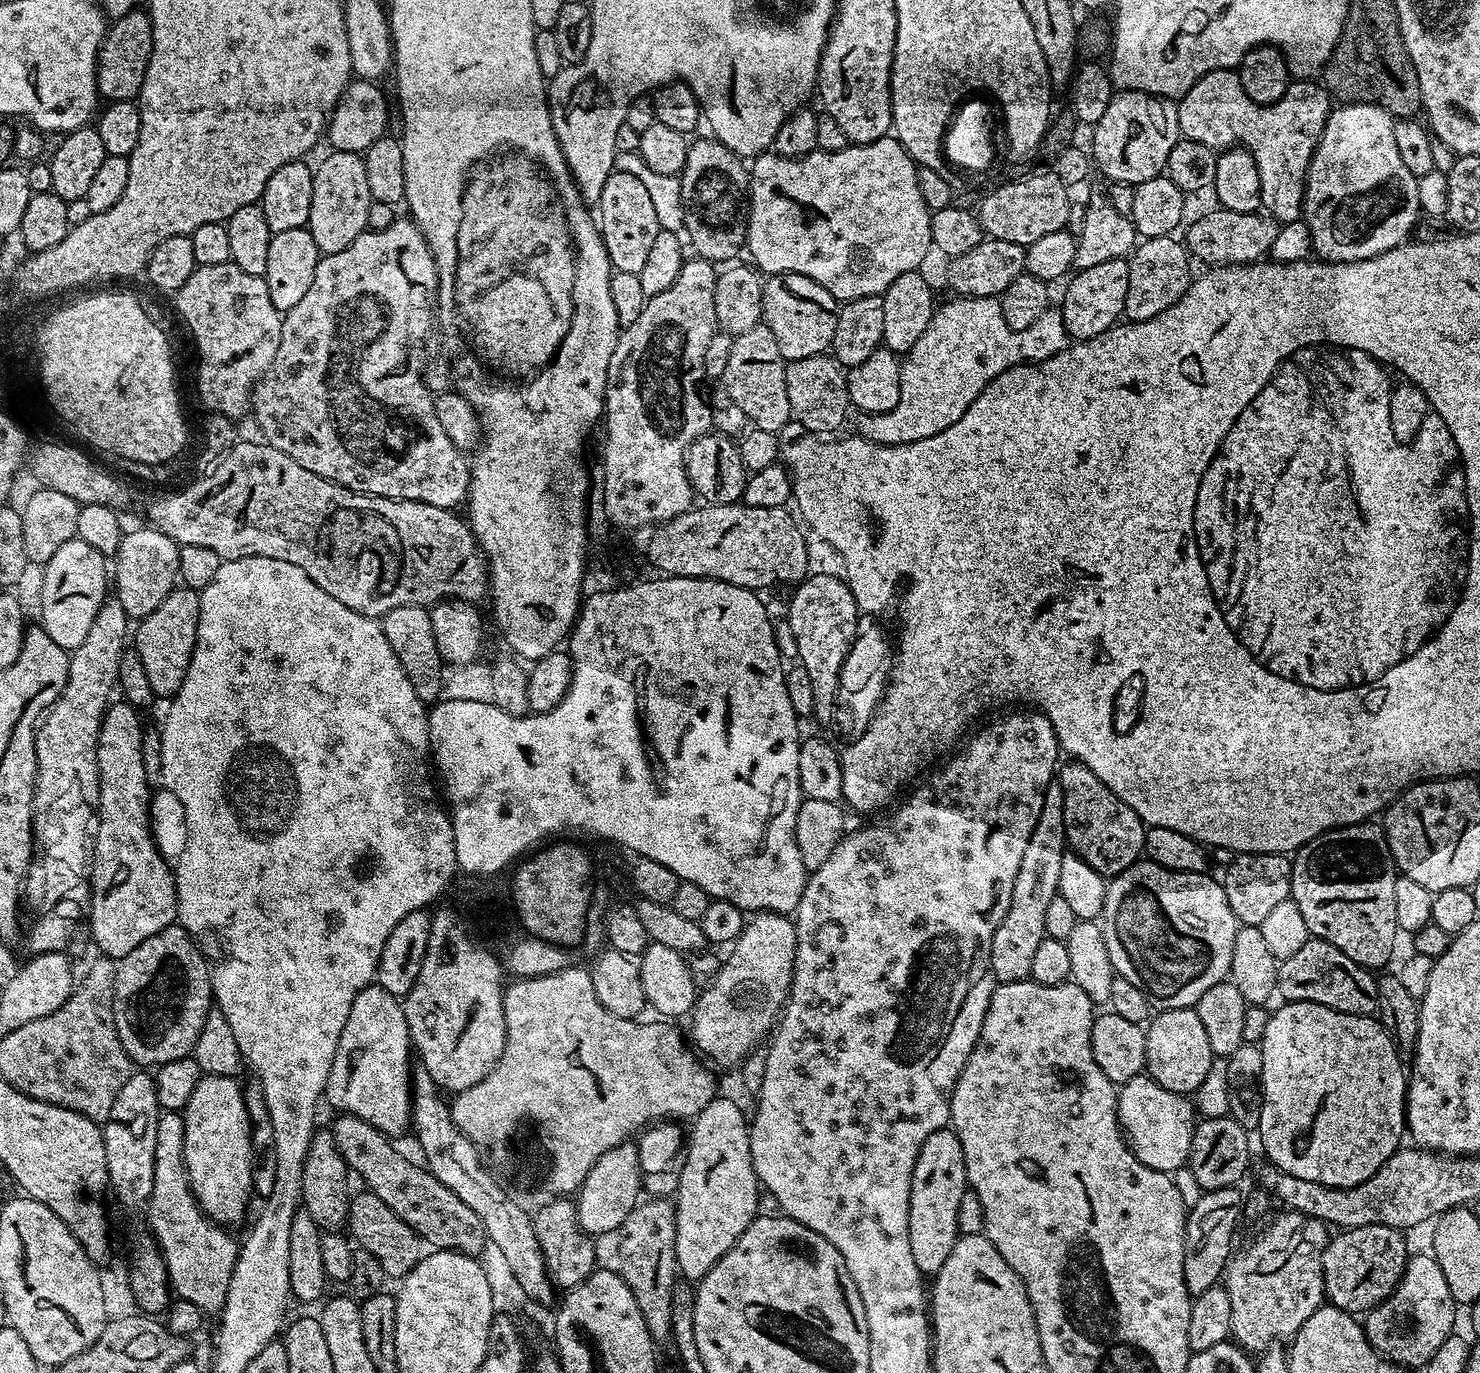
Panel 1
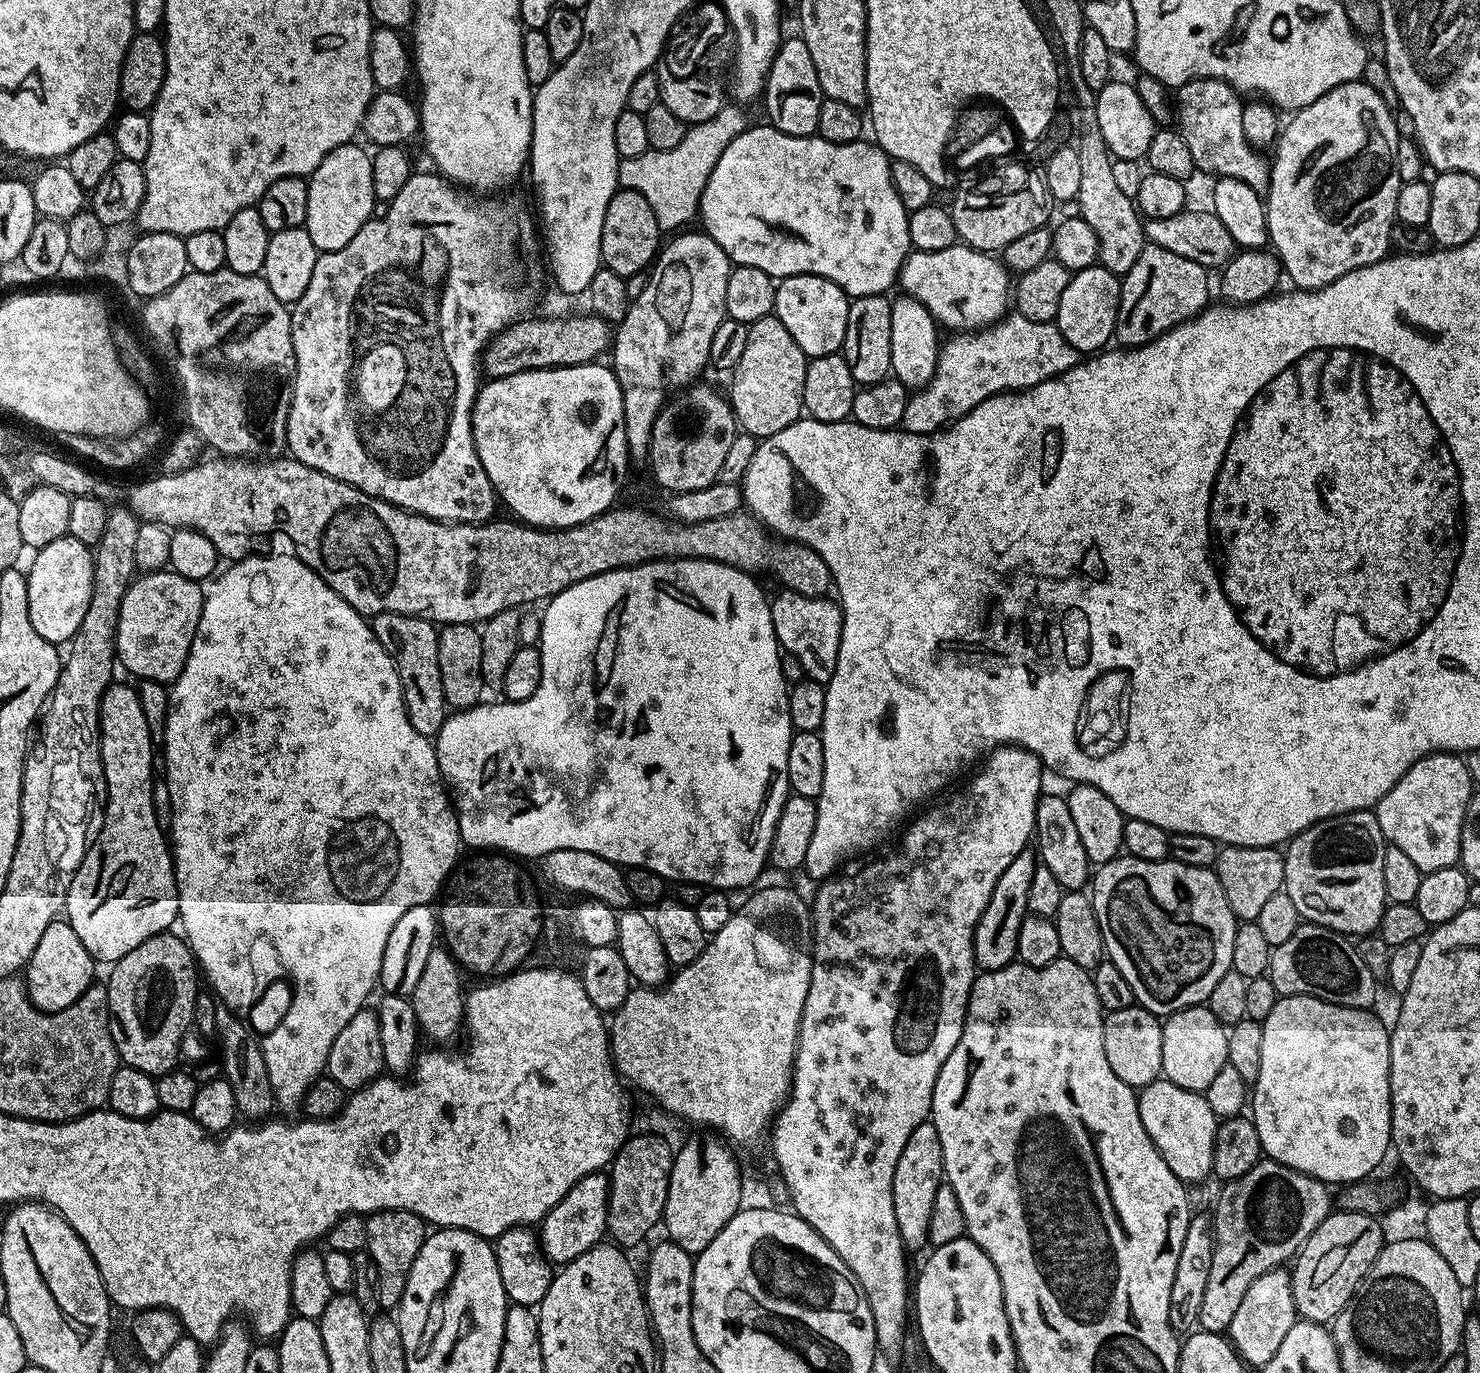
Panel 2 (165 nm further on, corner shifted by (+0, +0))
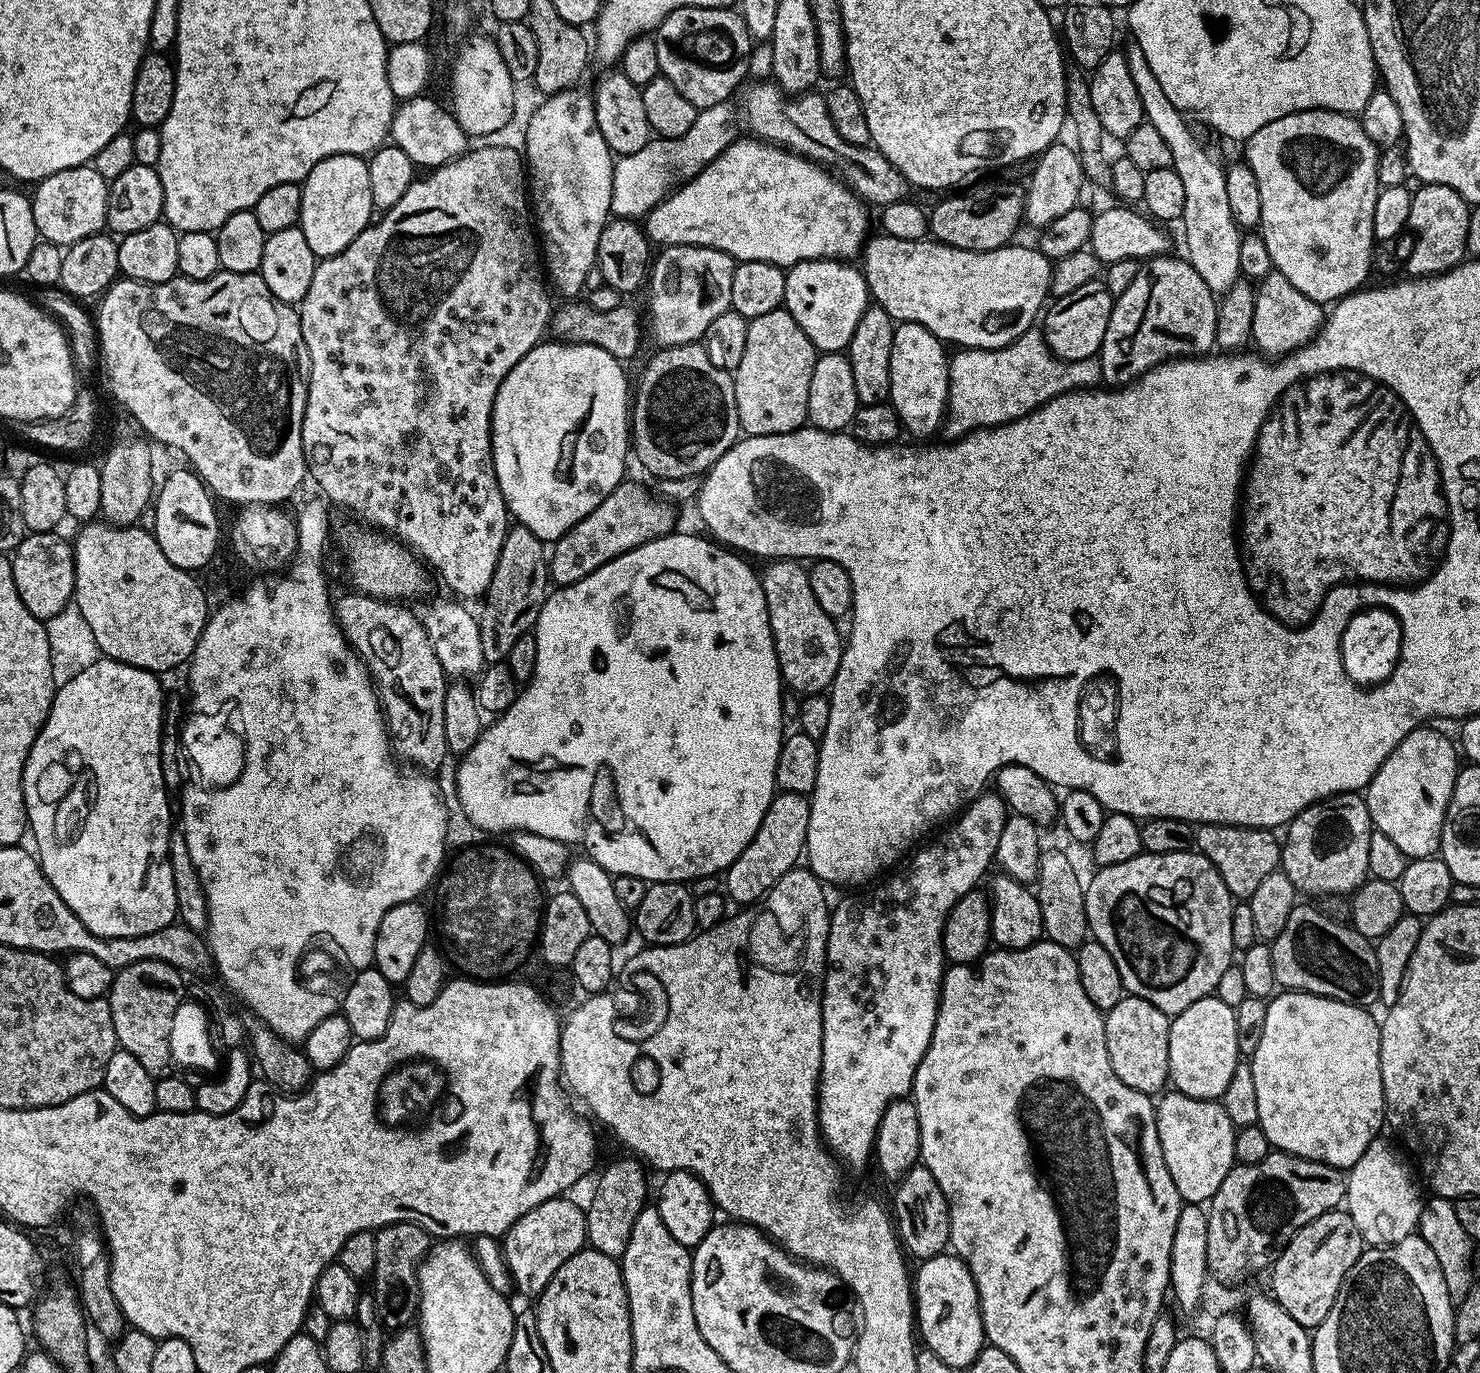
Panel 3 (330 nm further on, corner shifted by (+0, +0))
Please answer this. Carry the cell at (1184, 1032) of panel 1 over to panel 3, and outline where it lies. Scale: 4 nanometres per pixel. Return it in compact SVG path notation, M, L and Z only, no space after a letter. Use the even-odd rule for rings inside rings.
M1215 994L1202 997L1171 1017L1168 1078L1175 1091L1190 1098L1219 1101L1241 1060L1236 1010L1226 1006Z

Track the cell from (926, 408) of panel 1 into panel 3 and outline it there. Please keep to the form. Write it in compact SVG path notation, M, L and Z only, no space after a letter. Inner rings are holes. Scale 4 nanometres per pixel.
M1036 326L1029 328L1004 348L966 348L957 353L948 361L948 407L942 425L943 439L948 442L960 440L979 428L993 428L1017 420L1062 394L1094 388L1101 383L1102 366L1096 356L1060 360L1044 341L1043 331Z

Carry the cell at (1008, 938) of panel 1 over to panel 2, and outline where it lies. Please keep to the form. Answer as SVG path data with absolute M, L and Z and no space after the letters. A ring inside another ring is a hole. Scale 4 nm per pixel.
M1025 850L1017 854L1014 862L1010 862L1010 866L1006 866L1006 870L1002 870L1002 878L998 878L998 882L994 886L994 894L990 894L990 902L980 916L974 934L972 949L976 955L977 969L993 972L1017 959L1018 930L1022 926L1025 916L1029 915L1030 882L1034 882L1034 870L1037 867L1037 857L1031 851Z

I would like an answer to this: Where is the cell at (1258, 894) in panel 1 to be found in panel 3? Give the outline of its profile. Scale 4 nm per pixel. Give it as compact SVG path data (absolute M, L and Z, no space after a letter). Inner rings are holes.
M1202 824L1194 832L1195 851L1205 856L1214 866L1214 870L1218 870L1222 882L1226 882L1226 890L1230 890L1237 901L1247 901L1254 890L1281 867L1281 847L1277 833L1267 828Z

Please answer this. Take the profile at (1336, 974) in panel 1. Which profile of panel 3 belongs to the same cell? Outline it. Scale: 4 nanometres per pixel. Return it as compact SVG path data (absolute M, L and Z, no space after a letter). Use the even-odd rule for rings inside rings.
M1303 902L1295 905L1286 921L1286 926L1270 944L1276 983L1284 990L1309 992L1315 996L1334 998L1338 1002L1346 1002L1368 1009L1372 1002L1380 999L1378 958L1373 941L1367 940L1347 923L1339 924L1338 921L1331 920L1328 916L1331 915L1319 907L1311 908L1310 905L1303 904Z

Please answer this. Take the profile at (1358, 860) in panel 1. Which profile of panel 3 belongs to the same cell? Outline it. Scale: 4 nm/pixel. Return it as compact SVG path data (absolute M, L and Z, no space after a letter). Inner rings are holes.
M1340 792L1310 805L1302 814L1298 814L1286 825L1282 836L1280 862L1282 871L1289 876L1297 893L1309 892L1313 898L1321 896L1347 897L1369 879L1368 863L1370 862L1370 834L1374 831L1368 803L1360 792Z

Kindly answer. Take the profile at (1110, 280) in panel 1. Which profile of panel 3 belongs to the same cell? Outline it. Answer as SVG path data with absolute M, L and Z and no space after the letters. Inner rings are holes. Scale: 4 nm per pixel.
M1099 279L1086 282L1086 286L1073 290L1071 294L1055 297L1047 305L1042 316L1044 341L1060 360L1096 356L1102 346L1102 338L1106 334L1106 326L1110 322L1113 303L1114 297L1108 293L1108 288Z

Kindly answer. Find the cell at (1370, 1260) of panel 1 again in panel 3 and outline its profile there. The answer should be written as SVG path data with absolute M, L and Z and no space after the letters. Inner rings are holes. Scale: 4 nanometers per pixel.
M1333 1210L1322 1214L1314 1218L1314 1222L1299 1228L1287 1244L1279 1249L1270 1268L1271 1295L1282 1306L1282 1310L1294 1318L1294 1322L1314 1330L1322 1318L1330 1314L1330 1306L1334 1306L1334 1298L1338 1298L1338 1290L1346 1274L1364 1251L1364 1238L1347 1211Z

